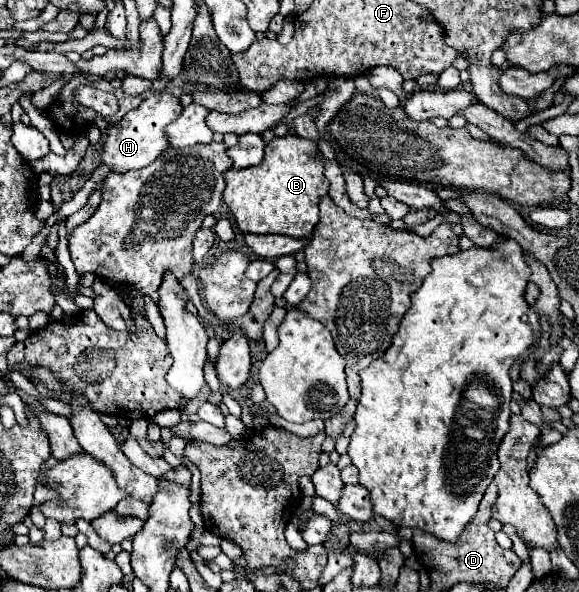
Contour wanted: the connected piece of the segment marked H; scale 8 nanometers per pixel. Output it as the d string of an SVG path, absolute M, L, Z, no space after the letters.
M153 93L149 95L137 109L129 111L119 123L109 125L103 137L103 151L101 151L101 165L113 169L113 173L125 173L131 169L143 169L153 163L169 145L165 145L163 129L171 121L177 119L181 113L181 103L175 95L169 93Z

